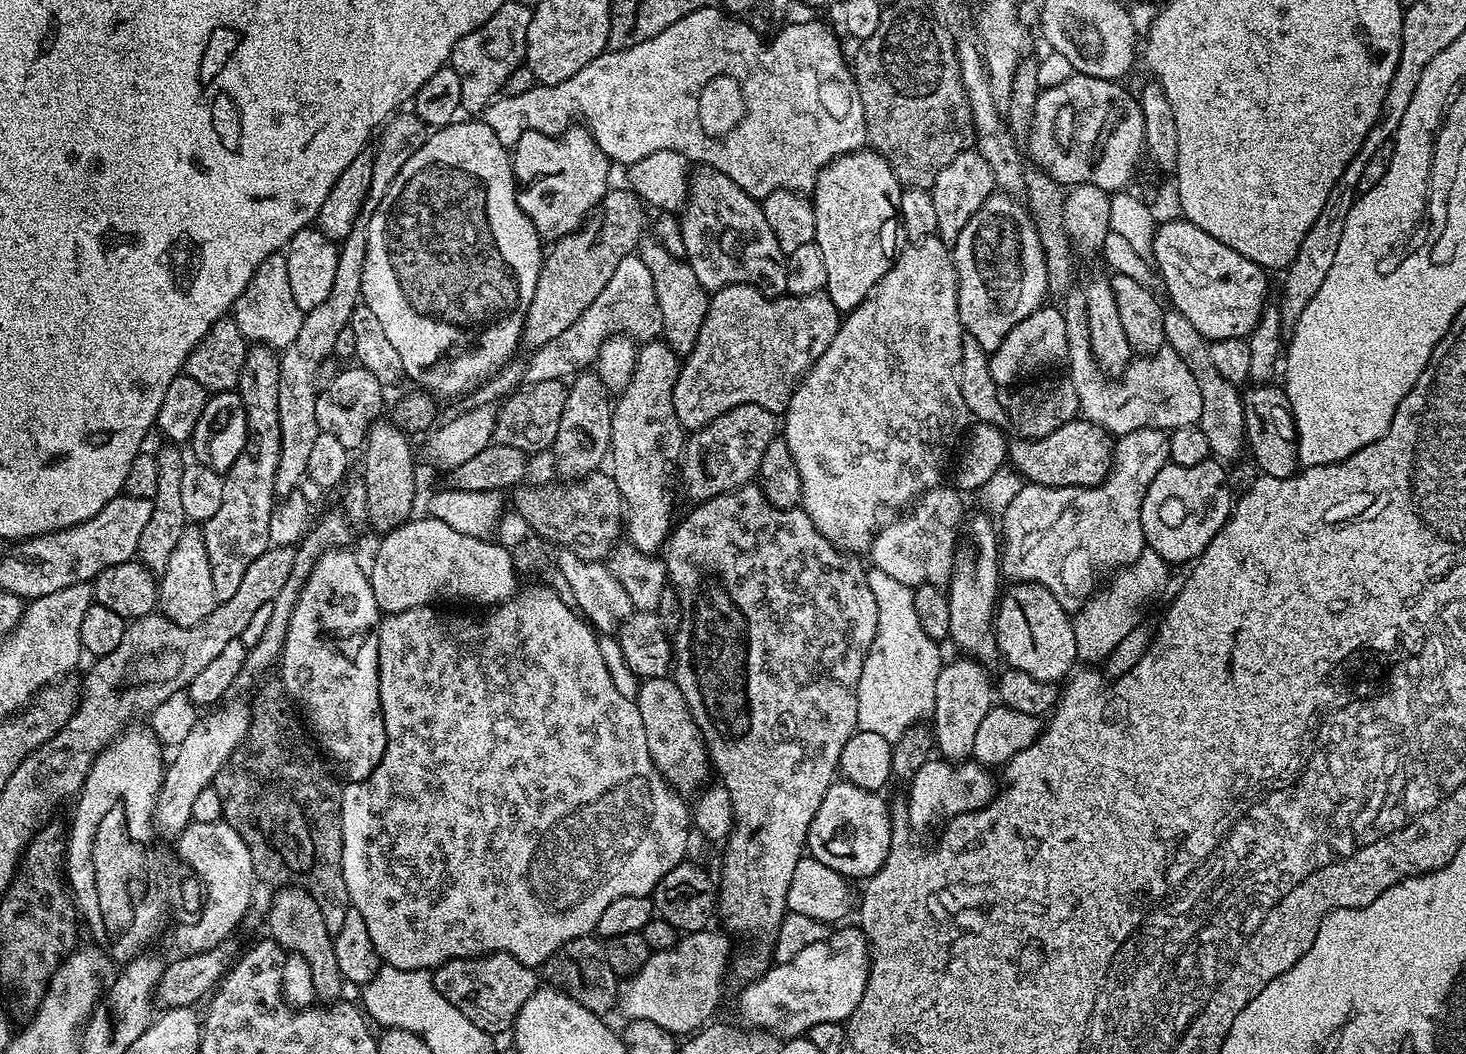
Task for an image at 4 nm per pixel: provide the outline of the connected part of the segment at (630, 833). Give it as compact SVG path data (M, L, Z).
M536 584L533 588L524 588L513 600L497 606L493 612L485 616L455 616L452 612L439 612L439 607L415 608L414 610L391 611L381 619L378 629L378 666L380 676L381 710L385 718L386 742L385 754L373 773L364 781L349 783L343 789L341 826L342 826L342 866L346 878L346 890L349 891L351 907L366 922L366 930L370 934L370 942L374 942L374 950L387 967L417 973L421 970L435 970L448 960L457 960L463 956L486 956L490 952L505 952L527 968L539 969L566 942L579 936L587 936L596 932L598 918L614 902L614 898L627 896L651 896L658 882L667 872L674 870L684 859L684 851L688 848L688 828L690 832L690 808L684 805L681 793L673 790L664 775L654 766L650 758L650 750L646 746L646 730L642 726L642 714L638 710L635 699L631 695L623 696L618 685L612 681L612 672L604 661L604 652L596 641L597 633L592 624L581 615L575 607L566 606L559 594L551 586Z

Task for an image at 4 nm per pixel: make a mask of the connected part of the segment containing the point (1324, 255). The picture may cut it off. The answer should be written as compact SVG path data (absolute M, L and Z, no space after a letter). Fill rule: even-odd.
M1334 188L1330 190L1330 198L1326 198L1326 206L1322 206L1322 214L1314 218L1314 226L1306 230L1306 238L1302 238L1302 246L1298 246L1298 254L1294 254L1291 264L1285 271L1282 292L1277 308L1280 312L1281 325L1285 329L1292 329L1302 318L1302 310L1310 306L1310 298L1318 294L1326 274L1330 274L1330 266L1334 266L1334 257L1338 245L1342 242L1342 229L1346 227L1346 214L1350 214L1348 204L1348 188Z

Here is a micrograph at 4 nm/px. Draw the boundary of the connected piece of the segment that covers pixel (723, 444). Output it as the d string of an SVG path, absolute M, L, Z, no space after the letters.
M757 404L727 408L721 416L715 416L709 424L695 429L687 437L678 473L685 494L692 502L703 502L753 483L757 479L766 446L777 436L777 413Z

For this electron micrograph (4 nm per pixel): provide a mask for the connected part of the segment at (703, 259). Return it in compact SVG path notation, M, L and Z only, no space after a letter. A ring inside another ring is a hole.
M705 166L696 171L691 173L687 204L679 221L688 265L705 288L712 284L712 240L772 240L774 230L766 222L761 201L744 193L726 174ZM720 224L736 224L736 228L720 228ZM740 224L748 224L748 228L740 228Z

